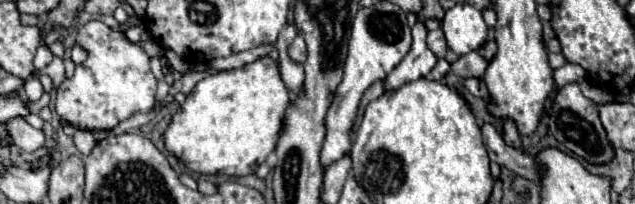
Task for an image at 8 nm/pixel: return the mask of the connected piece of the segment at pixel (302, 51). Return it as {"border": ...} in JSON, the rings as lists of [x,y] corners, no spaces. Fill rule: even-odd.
{"border":[[[298,34],[296,40],[288,46],[288,56],[290,56],[294,62],[304,64],[304,60],[306,60],[306,42],[304,42],[302,34]]]}

